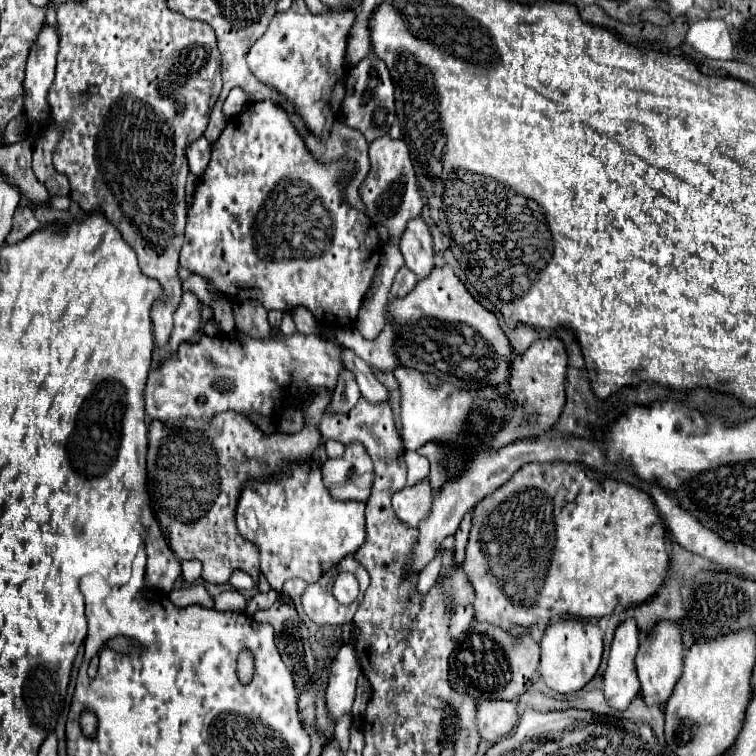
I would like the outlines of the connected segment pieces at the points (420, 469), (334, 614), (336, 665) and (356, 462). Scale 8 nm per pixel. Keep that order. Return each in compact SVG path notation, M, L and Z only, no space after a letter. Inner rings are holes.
M407 450L407 452L405 452L405 464L407 464L407 470L409 470L409 476L407 476L407 484L409 484L409 486L417 484L419 480L423 480L423 478L427 476L429 462L427 462L427 458L423 458L421 454Z
M355 564L355 576L359 578L359 598L351 602L349 606L343 606L333 596L333 580L339 574L339 570L327 572L319 582L309 584L303 594L303 610L305 614L319 626L343 626L353 620L353 614L363 600L363 594L369 586L369 574L365 568L359 568ZM363 572L363 576L361 576Z
M343 644L335 660L331 662L331 672L329 672L329 686L327 686L327 706L337 722L343 716L349 716L353 720L351 704L355 698L355 684L357 676L361 674L359 660L355 658L353 644Z
M351 444L341 458L323 464L323 482L333 500L367 500L373 482L373 464L363 450L363 446Z

